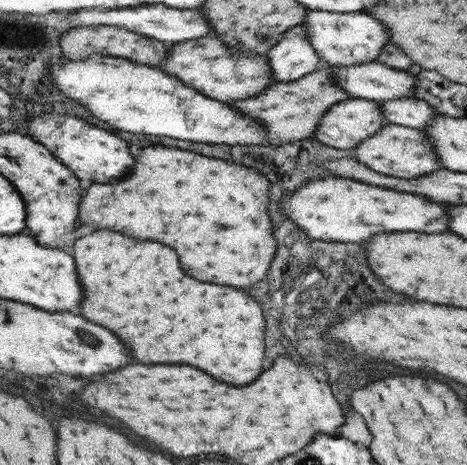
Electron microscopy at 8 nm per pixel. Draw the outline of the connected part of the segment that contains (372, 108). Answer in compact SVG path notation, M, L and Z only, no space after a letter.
M358 98L342 99L320 117L320 124L316 127L313 137L326 146L346 150L346 148L356 148L358 144L364 142L364 139L380 131L386 123L388 120L380 110L380 102Z

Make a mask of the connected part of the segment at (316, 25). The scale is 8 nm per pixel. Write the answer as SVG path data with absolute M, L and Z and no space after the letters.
M308 9L304 23L308 40L323 63L332 66L355 66L366 62L376 62L384 45L388 45L388 28L365 12L330 12Z

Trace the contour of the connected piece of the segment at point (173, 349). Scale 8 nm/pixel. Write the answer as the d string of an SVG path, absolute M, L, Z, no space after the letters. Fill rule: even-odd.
M96 230L76 240L74 256L84 288L80 316L112 328L134 360L144 364L190 364L232 386L246 386L260 376L264 316L260 306L244 292L198 282L180 270L172 248L132 240L112 230Z

